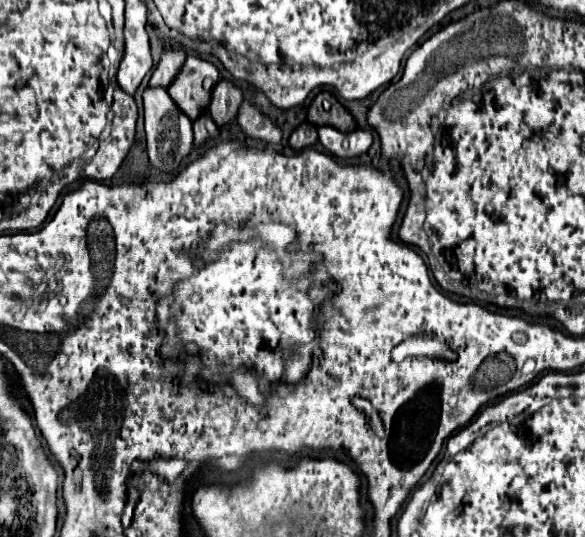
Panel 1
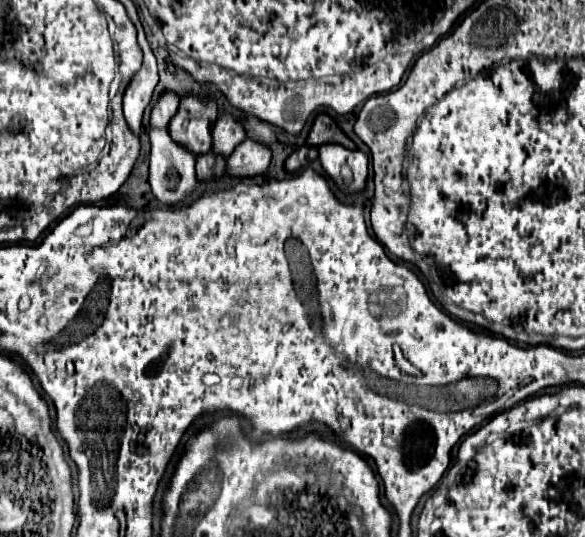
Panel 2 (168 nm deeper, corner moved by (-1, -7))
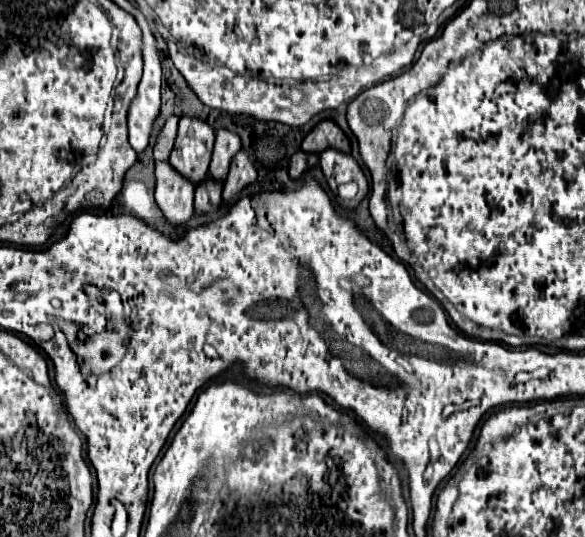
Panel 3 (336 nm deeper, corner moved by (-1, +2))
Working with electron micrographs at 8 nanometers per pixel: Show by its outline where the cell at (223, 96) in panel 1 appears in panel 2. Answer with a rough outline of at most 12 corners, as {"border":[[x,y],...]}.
{"border":[[229,114],[219,116],[211,134],[213,150],[229,158],[247,138]]}

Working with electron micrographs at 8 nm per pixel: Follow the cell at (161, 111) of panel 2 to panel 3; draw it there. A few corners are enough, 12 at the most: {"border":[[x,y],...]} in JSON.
{"border":[[171,115],[157,135],[155,159],[169,159],[179,115]]}

